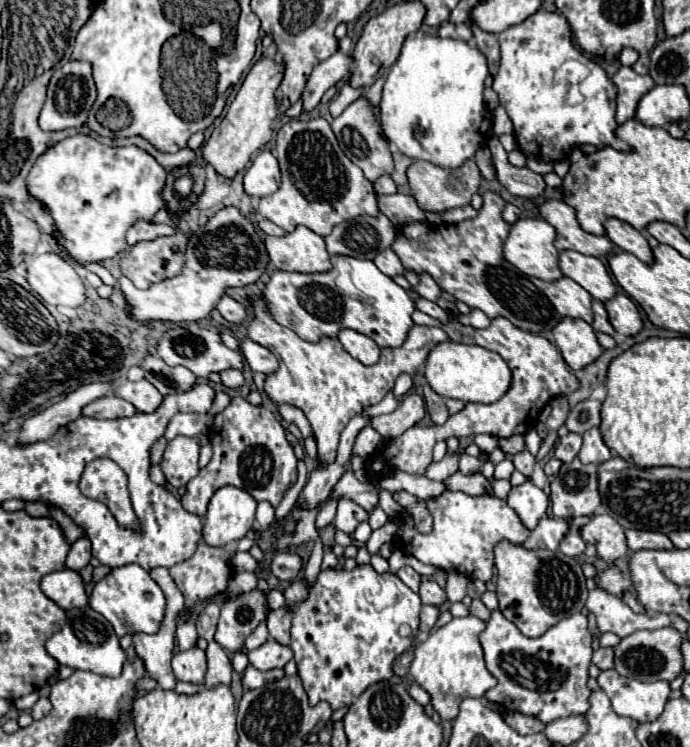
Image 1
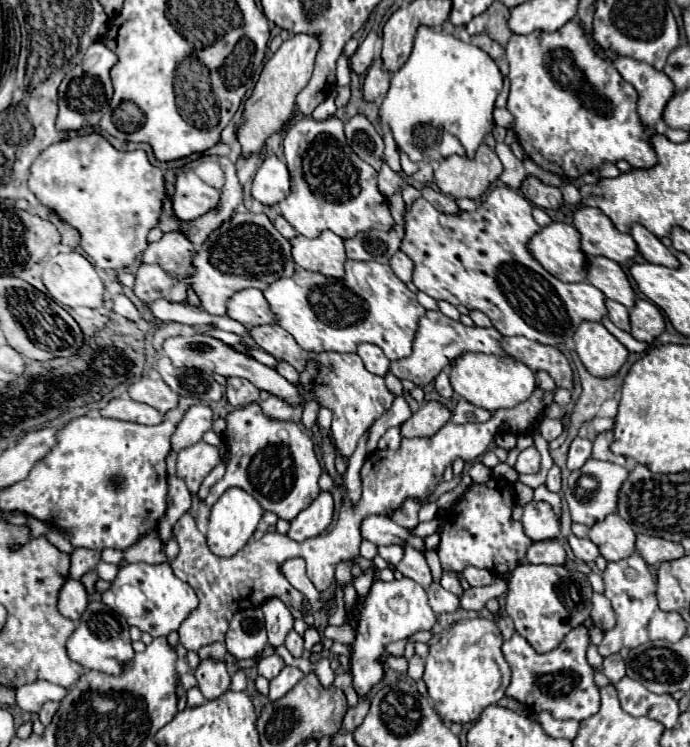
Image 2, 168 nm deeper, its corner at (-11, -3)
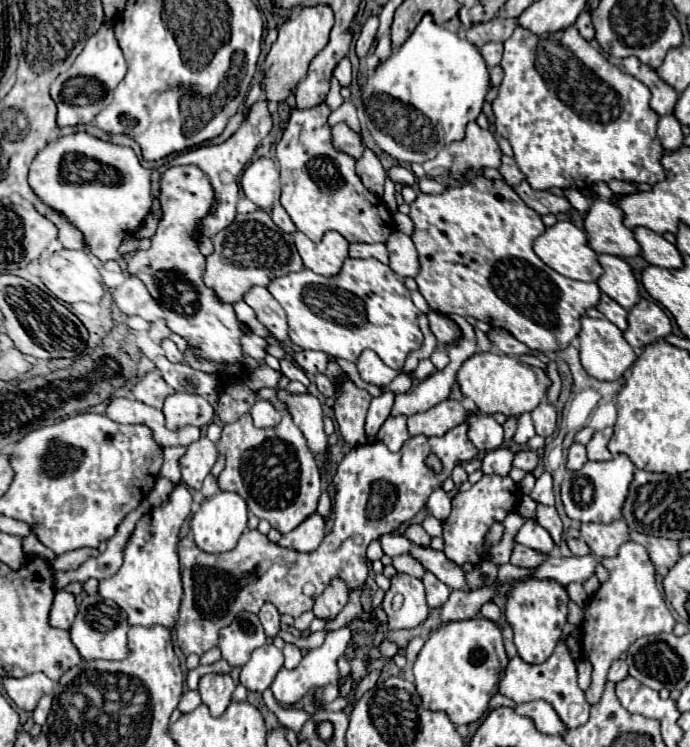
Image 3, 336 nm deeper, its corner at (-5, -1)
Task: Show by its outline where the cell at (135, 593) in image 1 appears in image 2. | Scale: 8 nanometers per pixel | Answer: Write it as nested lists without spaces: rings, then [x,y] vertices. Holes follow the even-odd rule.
[[[131,563],[119,569],[115,581],[103,593],[103,603],[115,613],[123,615],[129,625],[139,627],[151,637],[167,637],[171,631],[177,631],[179,625],[187,619],[187,615],[195,609],[197,595],[187,583],[173,575],[169,563]]]

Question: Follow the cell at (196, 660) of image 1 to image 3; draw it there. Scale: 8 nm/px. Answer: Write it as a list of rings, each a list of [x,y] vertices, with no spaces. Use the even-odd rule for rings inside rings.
[[[205,675],[199,683],[199,695],[203,703],[209,707],[213,717],[221,717],[231,703],[231,695],[235,691],[235,683],[229,675],[229,687],[225,675]]]

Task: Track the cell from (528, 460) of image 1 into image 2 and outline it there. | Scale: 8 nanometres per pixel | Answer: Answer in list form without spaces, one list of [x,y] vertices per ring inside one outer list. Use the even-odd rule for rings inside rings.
[[[527,447],[519,453],[517,463],[515,463],[515,471],[517,473],[539,473],[539,465],[541,465],[541,455],[535,447]]]

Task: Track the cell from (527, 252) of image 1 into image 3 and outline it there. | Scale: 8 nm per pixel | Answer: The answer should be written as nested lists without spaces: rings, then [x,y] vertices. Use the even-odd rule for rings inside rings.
[[[557,221],[553,227],[549,227],[541,237],[535,239],[535,253],[539,255],[539,259],[549,265],[551,269],[555,269],[557,273],[571,277],[571,279],[579,279],[579,281],[597,281],[603,275],[603,267],[597,261],[597,253],[589,247],[587,243],[587,235],[583,229],[575,227],[569,221]]]

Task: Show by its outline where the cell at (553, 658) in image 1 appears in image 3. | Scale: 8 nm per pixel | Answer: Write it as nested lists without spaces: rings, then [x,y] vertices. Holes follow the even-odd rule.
[[[565,641],[557,643],[553,655],[541,665],[529,665],[525,661],[521,661],[521,657],[513,657],[499,683],[499,693],[513,699],[515,703],[527,701],[527,695],[533,695],[533,699],[543,699],[543,701],[551,703],[567,729],[575,729],[575,727],[587,723],[587,719],[589,719],[589,703],[585,701],[583,689],[579,689],[579,685],[577,685],[575,661],[569,655]]]

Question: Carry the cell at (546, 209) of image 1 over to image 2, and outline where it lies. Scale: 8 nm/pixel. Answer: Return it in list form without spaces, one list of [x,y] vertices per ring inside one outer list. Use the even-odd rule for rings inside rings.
[[[581,205],[573,213],[573,227],[581,233],[581,251],[587,257],[607,257],[625,263],[637,255],[637,245],[629,233],[615,231],[613,223],[593,207]]]

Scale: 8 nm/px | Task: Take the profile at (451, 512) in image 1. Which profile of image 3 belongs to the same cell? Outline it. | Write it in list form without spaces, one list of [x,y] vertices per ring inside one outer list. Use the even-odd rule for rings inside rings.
[[[483,475],[471,489],[459,491],[453,497],[451,515],[443,521],[443,541],[445,541],[445,555],[457,563],[477,563],[485,549],[485,535],[489,533],[493,523],[501,523],[507,513],[517,507],[517,483],[511,477],[489,477]]]

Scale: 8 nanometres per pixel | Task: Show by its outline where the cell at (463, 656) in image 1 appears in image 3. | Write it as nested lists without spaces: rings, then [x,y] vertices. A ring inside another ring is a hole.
[[[475,617],[443,625],[425,641],[413,665],[415,687],[425,709],[445,711],[455,725],[475,723],[485,715],[501,677],[493,637],[501,637],[499,627],[485,617]]]

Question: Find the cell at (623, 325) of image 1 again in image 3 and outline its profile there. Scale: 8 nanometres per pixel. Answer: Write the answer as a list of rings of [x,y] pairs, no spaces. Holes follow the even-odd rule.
[[[641,299],[629,311],[629,327],[625,339],[631,347],[645,347],[657,339],[671,335],[671,319],[661,305],[649,299]]]

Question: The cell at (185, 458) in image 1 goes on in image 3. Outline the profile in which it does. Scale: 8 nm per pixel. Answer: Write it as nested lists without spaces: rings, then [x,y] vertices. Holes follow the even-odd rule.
[[[201,437],[193,445],[189,445],[185,457],[181,459],[183,483],[187,483],[191,489],[201,489],[203,479],[211,473],[217,461],[217,455],[217,445],[207,437]]]

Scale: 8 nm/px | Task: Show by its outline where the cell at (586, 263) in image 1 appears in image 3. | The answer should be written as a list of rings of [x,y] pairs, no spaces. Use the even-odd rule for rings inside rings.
[[[599,255],[599,263],[605,269],[601,279],[597,281],[599,289],[613,301],[617,301],[623,309],[631,309],[641,299],[633,269],[615,255]]]

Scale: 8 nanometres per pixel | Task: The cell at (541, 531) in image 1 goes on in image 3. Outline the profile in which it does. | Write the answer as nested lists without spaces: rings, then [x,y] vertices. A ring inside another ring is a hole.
[[[515,545],[513,555],[511,555],[511,565],[515,567],[537,567],[545,561],[541,553],[533,553],[533,549],[525,549],[525,545]]]

